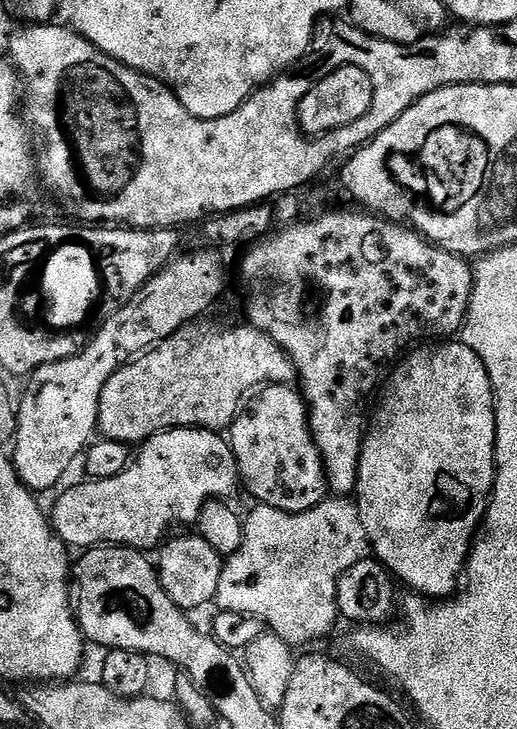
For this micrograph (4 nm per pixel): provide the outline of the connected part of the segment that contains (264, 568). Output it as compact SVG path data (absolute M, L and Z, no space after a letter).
M325 498L309 512L283 512L265 504L253 509L244 520L244 533L238 550L224 560L214 604L221 612L234 610L234 614L250 614L264 621L270 632L277 636L262 635L250 642L246 650L246 671L254 690L269 708L276 710L286 698L286 690L290 686L294 655L288 644L308 644L311 640L320 640L335 626L338 621L338 582L350 566L369 555L370 545L366 538L366 526L362 526L356 505L348 498Z

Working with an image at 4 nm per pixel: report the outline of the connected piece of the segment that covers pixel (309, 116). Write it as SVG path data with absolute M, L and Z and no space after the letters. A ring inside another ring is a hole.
M345 61L329 74L319 75L310 82L310 90L298 104L292 115L293 125L298 135L309 142L319 141L329 132L337 132L354 122L362 122L370 114L373 106L374 86L366 70L360 64Z

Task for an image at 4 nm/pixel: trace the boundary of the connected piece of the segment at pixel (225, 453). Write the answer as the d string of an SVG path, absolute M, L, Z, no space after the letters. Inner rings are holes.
M171 428L145 440L137 452L140 453L129 459L126 470L114 474L114 478L85 479L84 484L66 489L57 498L52 512L50 508L50 523L65 546L76 550L97 546L155 549L175 524L195 525L206 501L228 498L238 488L232 445L220 432Z

